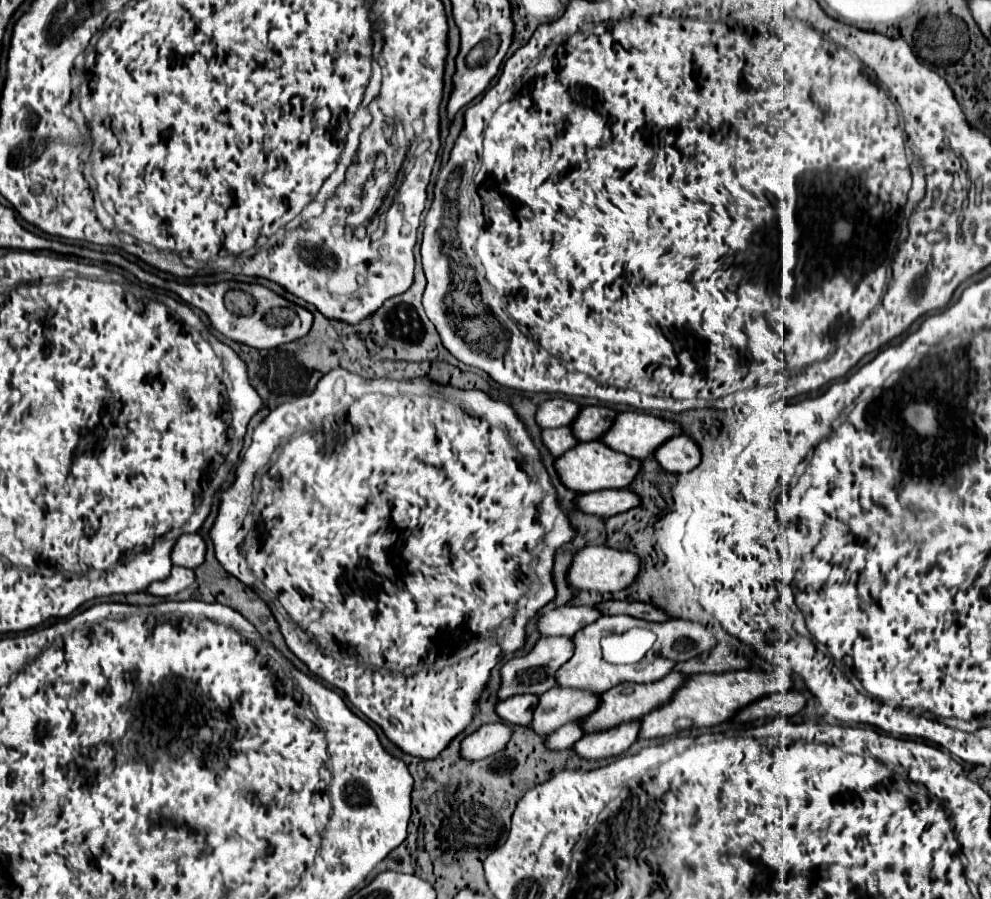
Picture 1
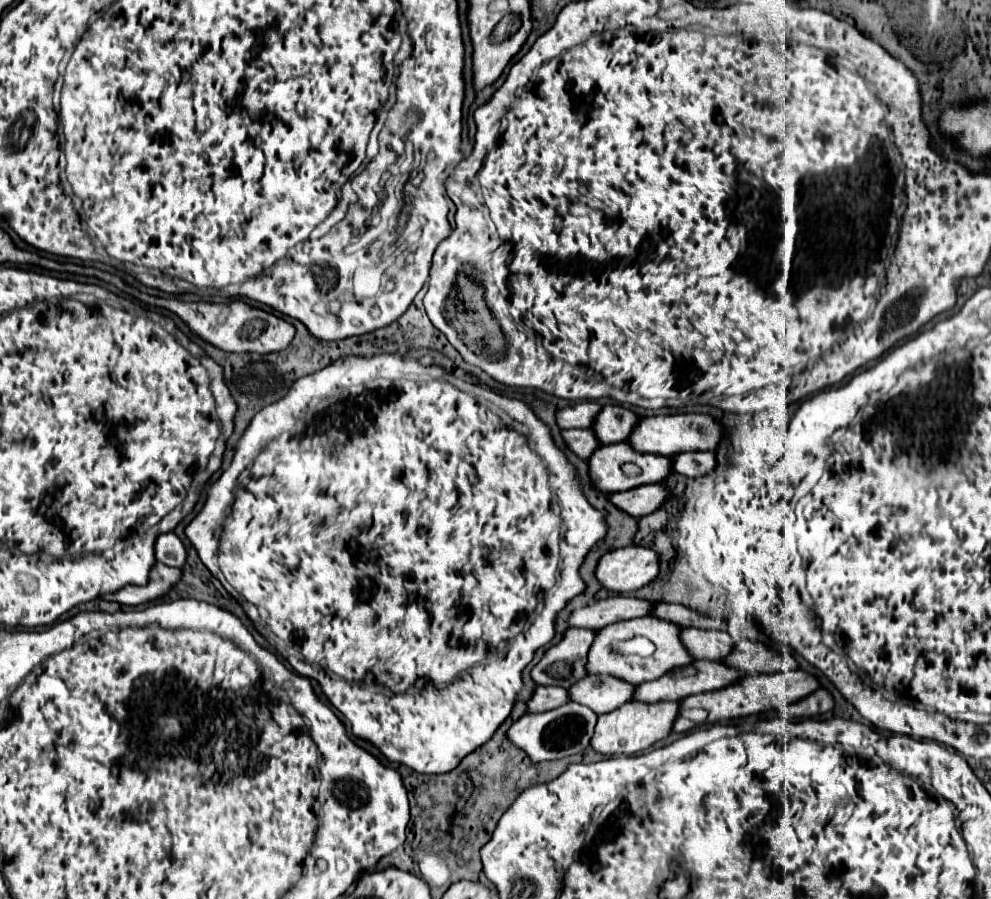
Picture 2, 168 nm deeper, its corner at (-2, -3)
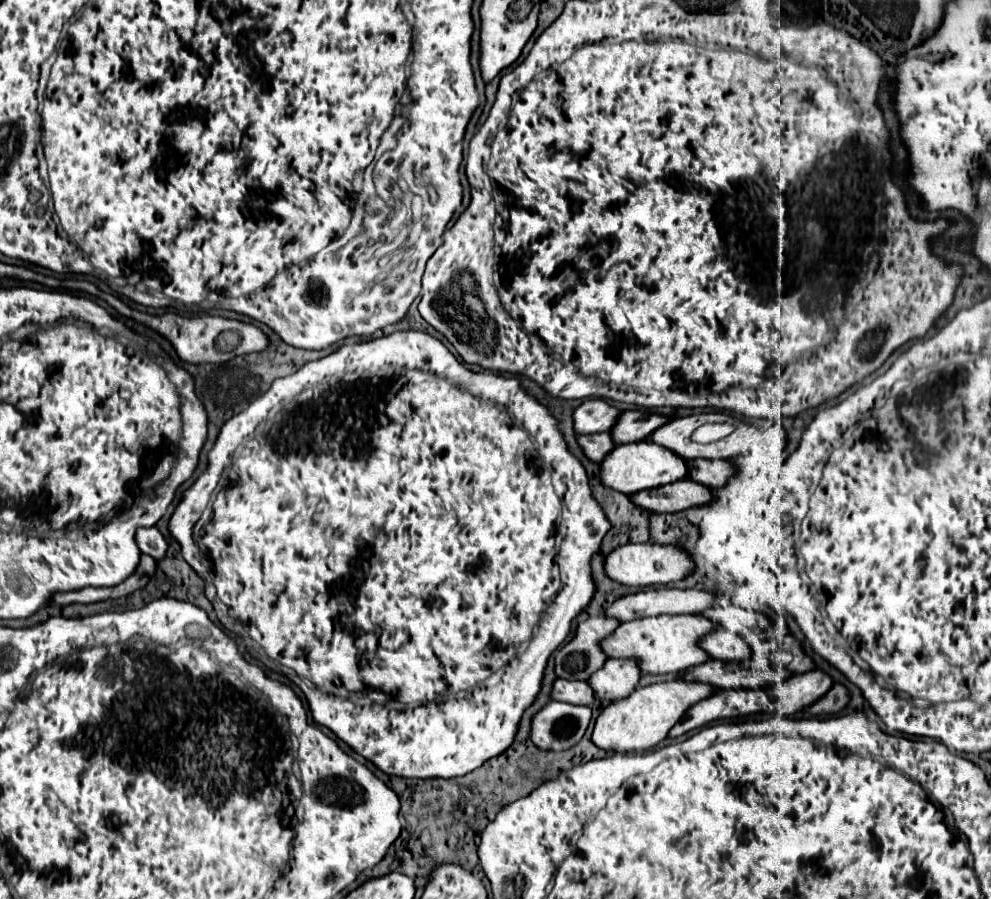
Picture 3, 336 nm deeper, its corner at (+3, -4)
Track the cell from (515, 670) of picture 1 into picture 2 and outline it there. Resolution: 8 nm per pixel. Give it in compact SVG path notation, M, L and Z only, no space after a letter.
M570 627L564 639L558 645L550 647L542 661L532 669L534 681L538 685L558 685L568 689L586 677L586 657L594 637L594 629Z

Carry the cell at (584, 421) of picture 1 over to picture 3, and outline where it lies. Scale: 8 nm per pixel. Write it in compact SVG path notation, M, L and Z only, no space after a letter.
M627 410L621 412L615 426L609 430L615 444L627 444L627 442L641 442L645 440L653 430L657 430L661 424L665 424L669 418L641 412L641 410Z

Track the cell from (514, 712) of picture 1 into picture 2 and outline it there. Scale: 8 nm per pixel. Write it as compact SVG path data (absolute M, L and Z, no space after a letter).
M540 685L532 699L528 701L528 713L532 711L550 711L556 709L564 703L570 701L570 693L564 687L554 687L554 685Z

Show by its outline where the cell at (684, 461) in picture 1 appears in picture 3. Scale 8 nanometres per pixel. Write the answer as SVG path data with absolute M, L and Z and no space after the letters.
M689 460L689 478L707 488L721 488L733 476L733 466L727 460Z

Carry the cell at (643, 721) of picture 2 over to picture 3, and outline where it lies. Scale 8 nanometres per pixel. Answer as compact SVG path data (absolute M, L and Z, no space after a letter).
M671 680L671 682L659 682L645 688L635 688L631 696L609 704L595 720L593 730L593 742L597 748L603 748L607 752L643 752L657 746L661 740L667 738L673 724L683 716L683 712L697 704L699 700L713 694L713 688L699 682L683 682L683 680Z

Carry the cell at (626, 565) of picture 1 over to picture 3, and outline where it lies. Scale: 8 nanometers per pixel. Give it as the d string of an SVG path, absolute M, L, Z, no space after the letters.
M625 544L623 548L615 548L605 560L605 572L611 576L611 580L623 584L623 586L655 586L655 584L669 584L683 580L687 574L691 574L693 562L687 556L685 550L679 546L657 546L657 544Z

